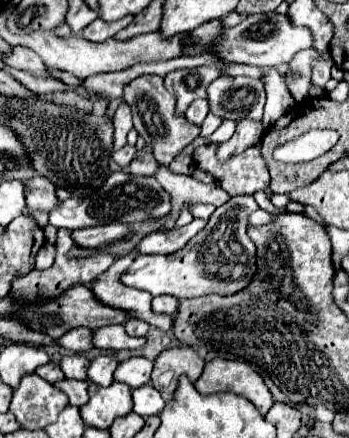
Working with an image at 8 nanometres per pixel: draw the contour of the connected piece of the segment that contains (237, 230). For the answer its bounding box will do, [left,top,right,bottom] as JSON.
[122,195,258,299]

